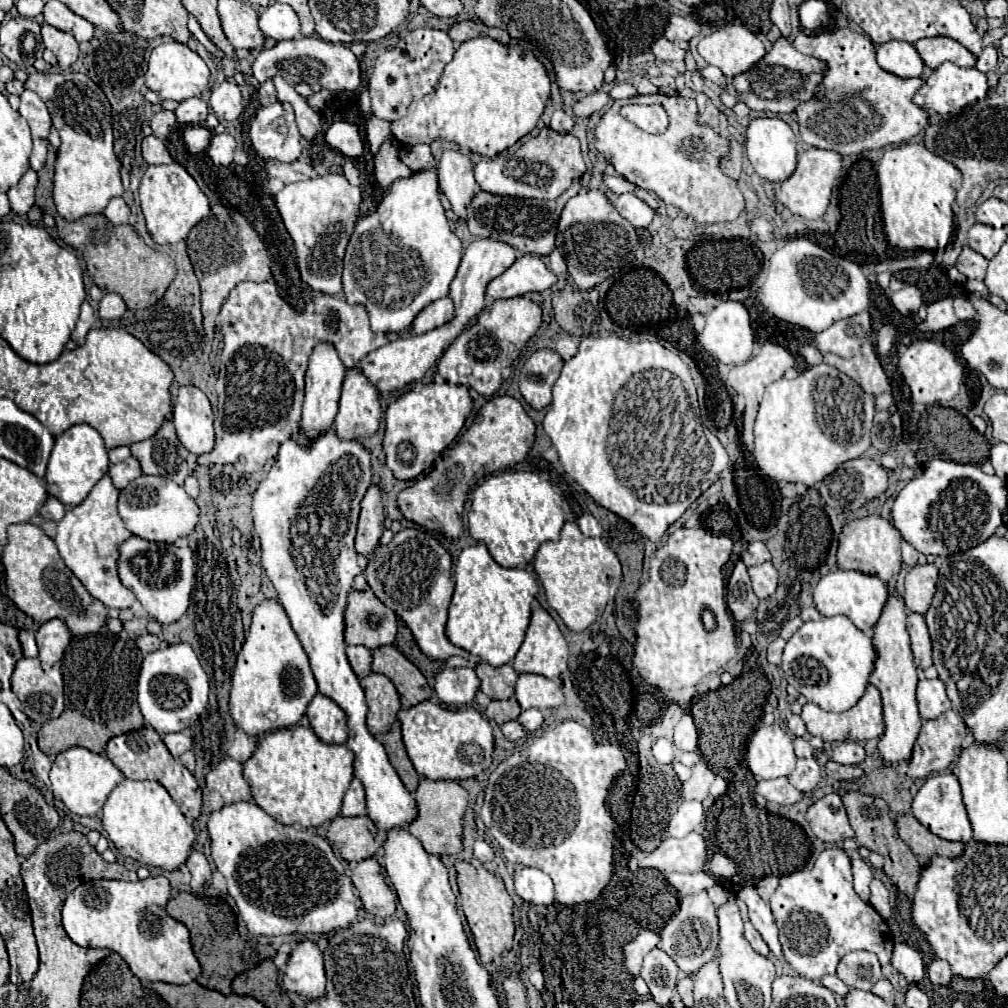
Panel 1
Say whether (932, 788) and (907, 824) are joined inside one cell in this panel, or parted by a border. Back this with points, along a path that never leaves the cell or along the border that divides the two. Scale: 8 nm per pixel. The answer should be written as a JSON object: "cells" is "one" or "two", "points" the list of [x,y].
{"cells":"two","points":[[912,814],[931,833],[949,841],[958,841],[965,844]]}

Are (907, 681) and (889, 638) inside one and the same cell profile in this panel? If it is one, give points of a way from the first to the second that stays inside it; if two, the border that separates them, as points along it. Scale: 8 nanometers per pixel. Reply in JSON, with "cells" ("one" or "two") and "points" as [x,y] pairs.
{"cells":"one","points":[[900,660]]}

